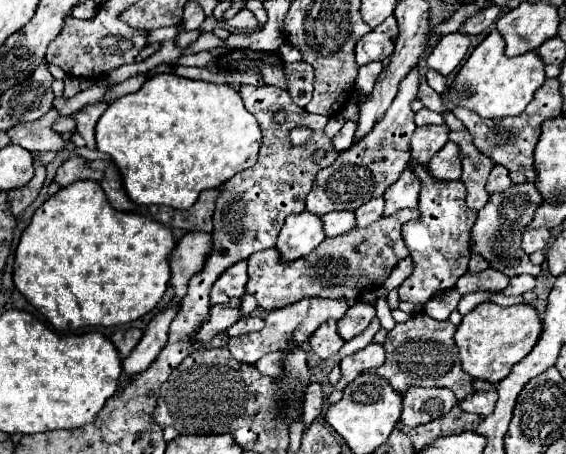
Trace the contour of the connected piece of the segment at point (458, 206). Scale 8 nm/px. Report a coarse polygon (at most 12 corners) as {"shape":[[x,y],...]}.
{"shape":[[411,160],[421,216],[401,228],[415,270],[399,300],[427,304],[467,272],[477,212],[461,180]]}

